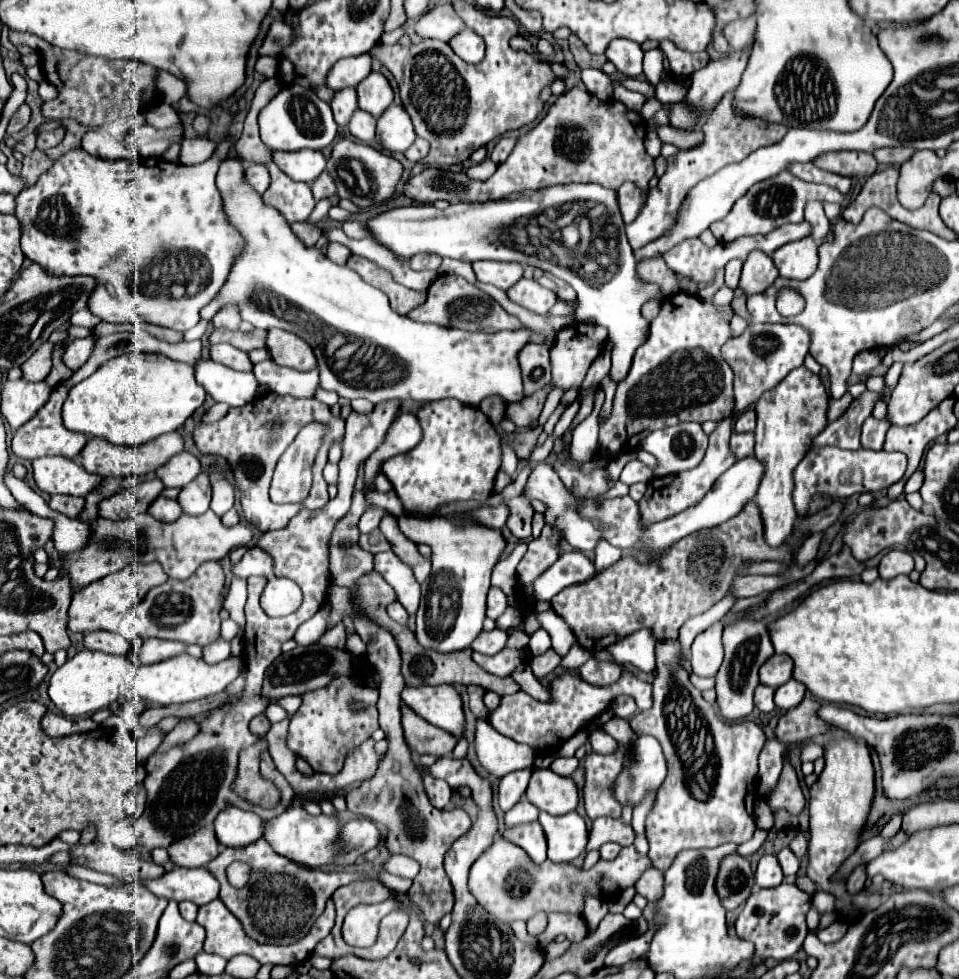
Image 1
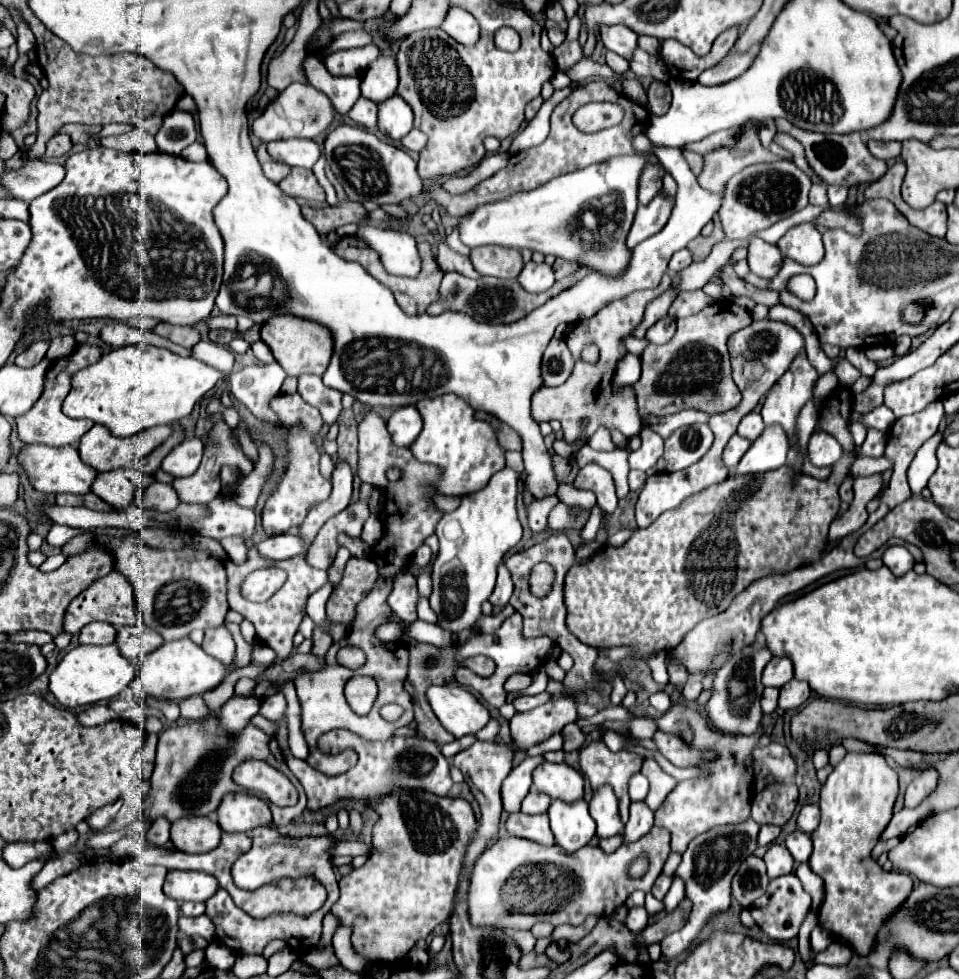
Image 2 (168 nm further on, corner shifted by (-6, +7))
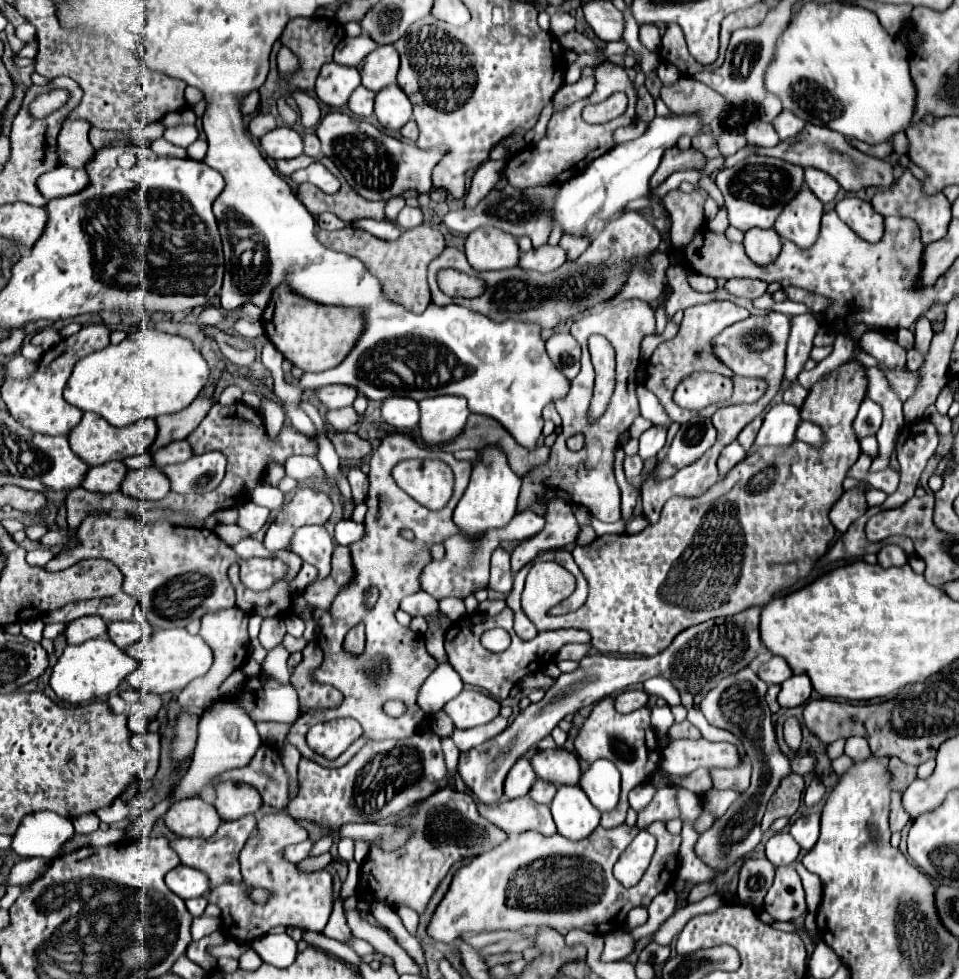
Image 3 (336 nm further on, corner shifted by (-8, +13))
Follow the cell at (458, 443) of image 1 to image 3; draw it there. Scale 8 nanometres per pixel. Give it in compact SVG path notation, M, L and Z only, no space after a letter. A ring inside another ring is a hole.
M440 395L420 401L420 439L424 445L450 443L462 435L468 419L464 397Z

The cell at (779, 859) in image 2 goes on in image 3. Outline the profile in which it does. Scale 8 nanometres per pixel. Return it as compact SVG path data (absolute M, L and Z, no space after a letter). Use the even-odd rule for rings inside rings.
M786 831L772 835L766 843L766 857L774 867L792 865L796 861L798 853L800 853L798 843Z

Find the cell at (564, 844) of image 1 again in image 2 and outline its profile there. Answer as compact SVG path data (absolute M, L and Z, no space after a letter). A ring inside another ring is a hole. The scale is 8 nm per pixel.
M554 799L548 815L556 843L568 853L574 853L580 847L588 845L590 839L596 835L596 823L590 817L588 803L584 799L572 803Z

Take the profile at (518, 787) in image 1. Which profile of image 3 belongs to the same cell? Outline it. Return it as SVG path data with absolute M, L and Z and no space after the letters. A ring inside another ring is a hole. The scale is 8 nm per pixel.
M518 759L516 765L510 769L506 781L504 781L504 795L508 799L518 799L518 797L524 797L528 795L530 787L534 785L536 781L536 773L530 765L528 759Z

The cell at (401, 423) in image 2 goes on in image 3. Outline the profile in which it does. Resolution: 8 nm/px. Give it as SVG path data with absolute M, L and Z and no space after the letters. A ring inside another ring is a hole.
M390 397L382 403L382 419L396 429L414 429L420 421L418 403L410 397Z

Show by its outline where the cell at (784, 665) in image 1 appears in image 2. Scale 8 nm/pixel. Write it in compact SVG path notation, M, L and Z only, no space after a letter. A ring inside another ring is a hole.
M772 657L762 673L762 683L764 683L764 687L778 687L780 689L792 677L794 677L792 661L786 657Z

